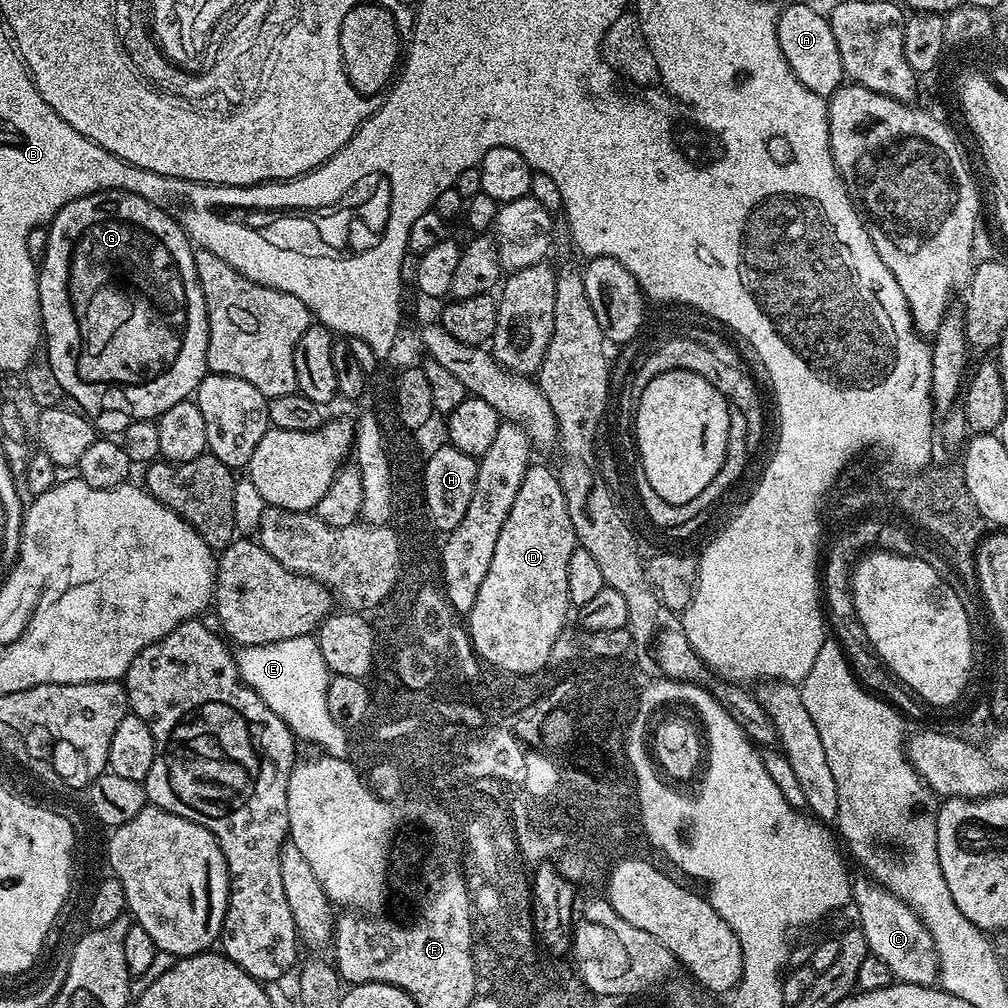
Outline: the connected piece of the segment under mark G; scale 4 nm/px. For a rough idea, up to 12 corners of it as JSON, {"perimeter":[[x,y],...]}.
{"perimeter":[[64,204],[36,273],[65,397],[122,434],[206,375],[179,219]]}

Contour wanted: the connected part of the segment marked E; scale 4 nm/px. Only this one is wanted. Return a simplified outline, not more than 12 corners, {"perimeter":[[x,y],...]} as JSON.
{"perimeter":[[315,635],[245,644],[235,657],[293,736],[347,757],[326,707]]}

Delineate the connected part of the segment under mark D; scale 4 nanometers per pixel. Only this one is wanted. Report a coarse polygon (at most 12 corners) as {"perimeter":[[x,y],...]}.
{"perimeter":[[533,462],[466,636],[485,665],[549,667],[578,547],[560,477]]}

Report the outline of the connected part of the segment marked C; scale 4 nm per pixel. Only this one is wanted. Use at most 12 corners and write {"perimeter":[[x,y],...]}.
{"perimeter":[[852,880],[868,951],[901,984],[937,983],[934,938],[894,894]]}

